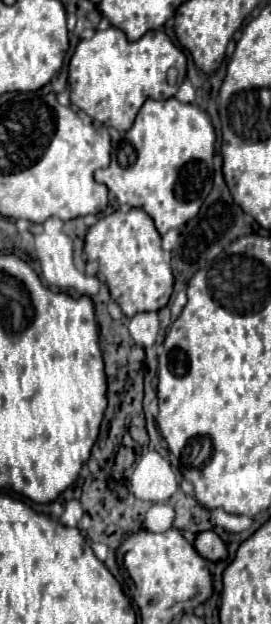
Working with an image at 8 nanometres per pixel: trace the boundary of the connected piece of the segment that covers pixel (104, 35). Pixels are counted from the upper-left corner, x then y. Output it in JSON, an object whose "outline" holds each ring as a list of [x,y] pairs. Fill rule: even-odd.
{"outline":[[[108,27],[96,31],[90,39],[82,39],[68,65],[68,85],[70,101],[90,113],[96,113],[106,125],[126,131],[134,123],[138,109],[146,97],[164,100],[176,95],[180,81],[186,77],[186,55],[170,41],[164,31],[150,31],[138,41],[126,41],[126,35]],[[170,67],[178,69],[178,83],[168,85],[166,73]]]}

